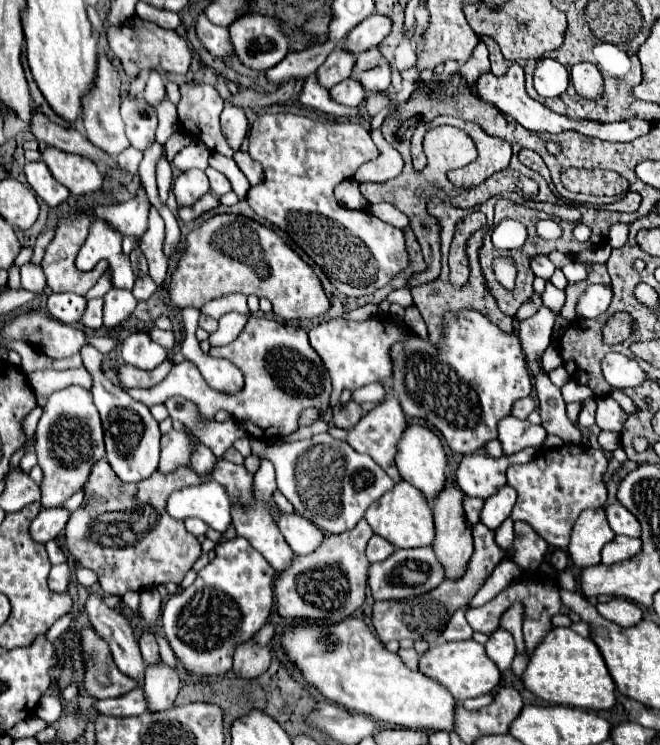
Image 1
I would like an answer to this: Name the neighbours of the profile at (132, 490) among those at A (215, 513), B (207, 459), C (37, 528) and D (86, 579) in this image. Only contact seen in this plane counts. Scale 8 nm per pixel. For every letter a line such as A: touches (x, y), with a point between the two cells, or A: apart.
A: touches (174, 491)
B: touches (198, 473)
C: touches (66, 523)
D: touches (90, 569)

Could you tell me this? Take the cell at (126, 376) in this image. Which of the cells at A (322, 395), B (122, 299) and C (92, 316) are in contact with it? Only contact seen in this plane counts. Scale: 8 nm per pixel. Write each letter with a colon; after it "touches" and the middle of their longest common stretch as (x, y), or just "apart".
A: touches (154, 385)
B: apart
C: apart

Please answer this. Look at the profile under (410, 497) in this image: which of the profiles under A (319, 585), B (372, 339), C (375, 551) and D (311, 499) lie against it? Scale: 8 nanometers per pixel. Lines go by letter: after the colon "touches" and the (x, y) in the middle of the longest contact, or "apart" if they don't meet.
A: touches (369, 525)
B: apart
C: touches (386, 540)
D: touches (377, 499)

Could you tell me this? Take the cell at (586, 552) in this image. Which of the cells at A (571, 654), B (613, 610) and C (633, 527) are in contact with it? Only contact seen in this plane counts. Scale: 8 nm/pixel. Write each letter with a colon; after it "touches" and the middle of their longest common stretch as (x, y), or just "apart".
A: apart
B: apart
C: touches (608, 521)

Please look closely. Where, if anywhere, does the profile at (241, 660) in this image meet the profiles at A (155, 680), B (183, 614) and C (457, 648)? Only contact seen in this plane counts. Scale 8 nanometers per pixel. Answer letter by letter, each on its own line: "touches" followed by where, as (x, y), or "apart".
A: apart
B: touches (233, 653)
C: apart

